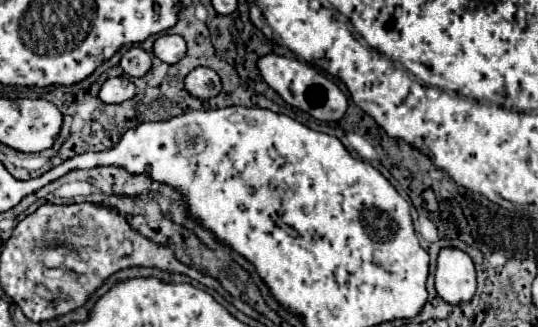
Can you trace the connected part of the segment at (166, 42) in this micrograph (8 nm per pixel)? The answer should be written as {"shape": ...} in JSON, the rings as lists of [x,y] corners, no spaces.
{"shape":[[[161,35],[153,45],[153,53],[163,63],[177,63],[185,55],[185,39],[179,35]]]}

